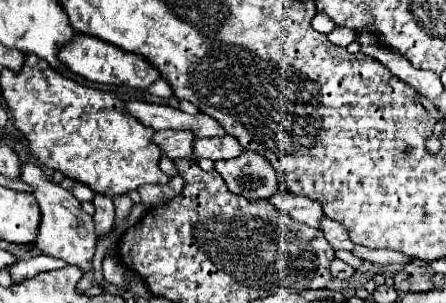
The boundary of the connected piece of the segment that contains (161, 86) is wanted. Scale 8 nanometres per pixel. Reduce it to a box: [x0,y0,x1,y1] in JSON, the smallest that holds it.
[149,77,173,97]

